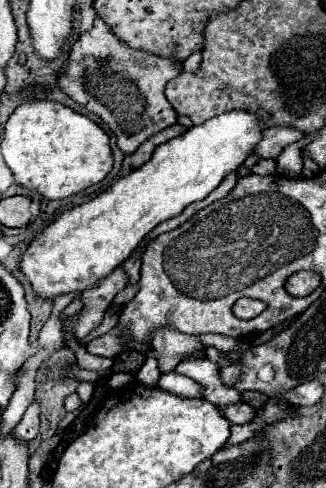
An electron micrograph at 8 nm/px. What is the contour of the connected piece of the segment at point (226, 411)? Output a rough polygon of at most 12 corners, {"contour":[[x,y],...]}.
{"contour":[[246,402],[228,404],[222,414],[232,424],[246,424],[254,408]]}

